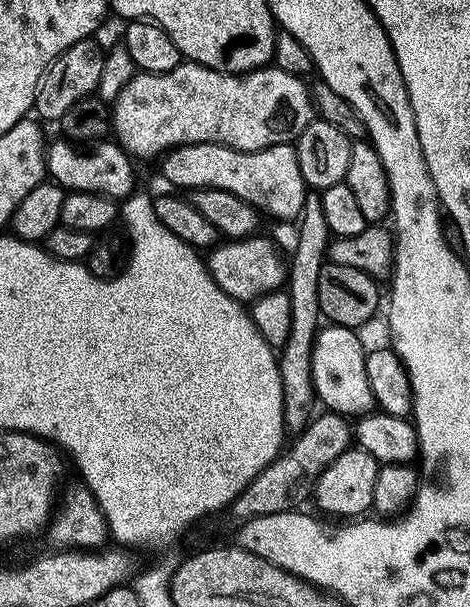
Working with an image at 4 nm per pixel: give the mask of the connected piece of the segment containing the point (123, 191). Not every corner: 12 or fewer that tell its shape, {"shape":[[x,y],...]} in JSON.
{"shape":[[116,141],[48,144],[48,178],[66,192],[124,201],[138,186]]}

